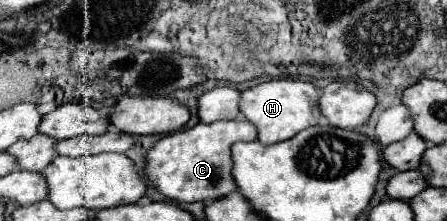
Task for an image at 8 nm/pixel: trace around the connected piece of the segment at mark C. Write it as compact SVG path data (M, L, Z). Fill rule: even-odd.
M216 121L216 123L198 123L192 129L182 129L170 135L164 135L146 155L146 173L156 185L156 189L172 201L204 201L210 203L224 195L230 195L236 189L232 179L232 157L230 147L236 141L256 141L256 127L242 121Z

